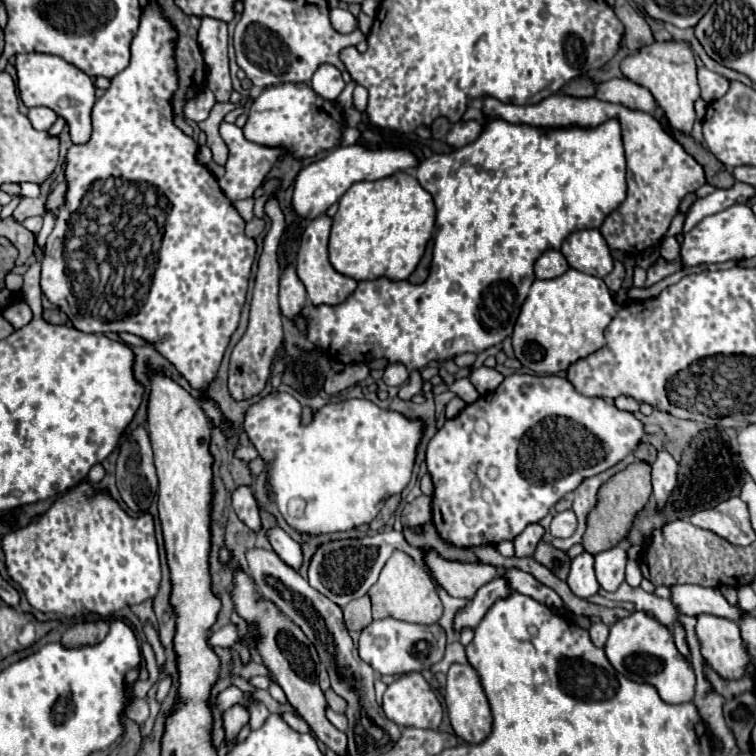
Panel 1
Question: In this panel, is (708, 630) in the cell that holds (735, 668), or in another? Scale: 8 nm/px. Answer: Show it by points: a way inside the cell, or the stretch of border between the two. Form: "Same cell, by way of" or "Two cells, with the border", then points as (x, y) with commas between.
Same cell, by way of (719, 651)

